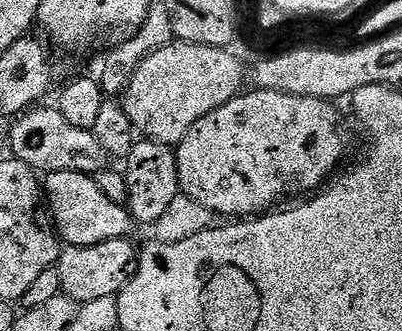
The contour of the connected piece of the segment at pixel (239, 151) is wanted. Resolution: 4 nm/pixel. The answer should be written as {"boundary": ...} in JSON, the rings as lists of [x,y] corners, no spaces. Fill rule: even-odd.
{"boundary":[[[254,88],[251,94],[243,92],[228,104],[208,112],[208,116],[196,120],[196,124],[192,124],[192,128],[188,128],[188,136],[184,136],[184,140],[176,147],[178,184],[181,193],[188,195],[193,202],[198,202],[204,208],[208,208],[216,216],[227,214],[227,219],[230,220],[249,220],[273,211],[275,209],[274,201],[284,197],[293,186],[298,190],[310,190],[306,192],[317,191],[339,169],[338,161],[342,158],[342,134],[338,131],[338,114],[330,106],[333,105],[321,98],[301,98],[295,94],[281,94],[278,90]]]}

